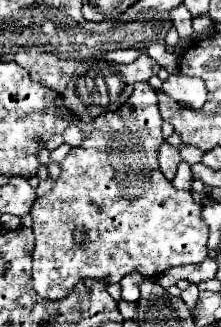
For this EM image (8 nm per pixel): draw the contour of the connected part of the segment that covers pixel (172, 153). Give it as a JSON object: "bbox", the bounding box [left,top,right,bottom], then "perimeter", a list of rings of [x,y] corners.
{"bbox":[158,142,180,180],"perimeter":[[[164,142],[158,150],[158,164],[160,164],[160,172],[172,180],[174,174],[176,174],[176,168],[180,164],[180,154],[178,154],[178,148],[170,146],[168,142]]]}

